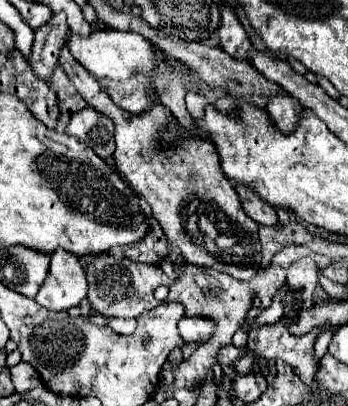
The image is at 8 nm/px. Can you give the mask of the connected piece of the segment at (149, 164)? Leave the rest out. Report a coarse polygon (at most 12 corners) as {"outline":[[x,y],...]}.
{"outline":[[66,47],[60,63],[114,121],[116,169],[192,265],[250,281],[258,225],[214,145],[160,151],[172,113],[130,115]]}

